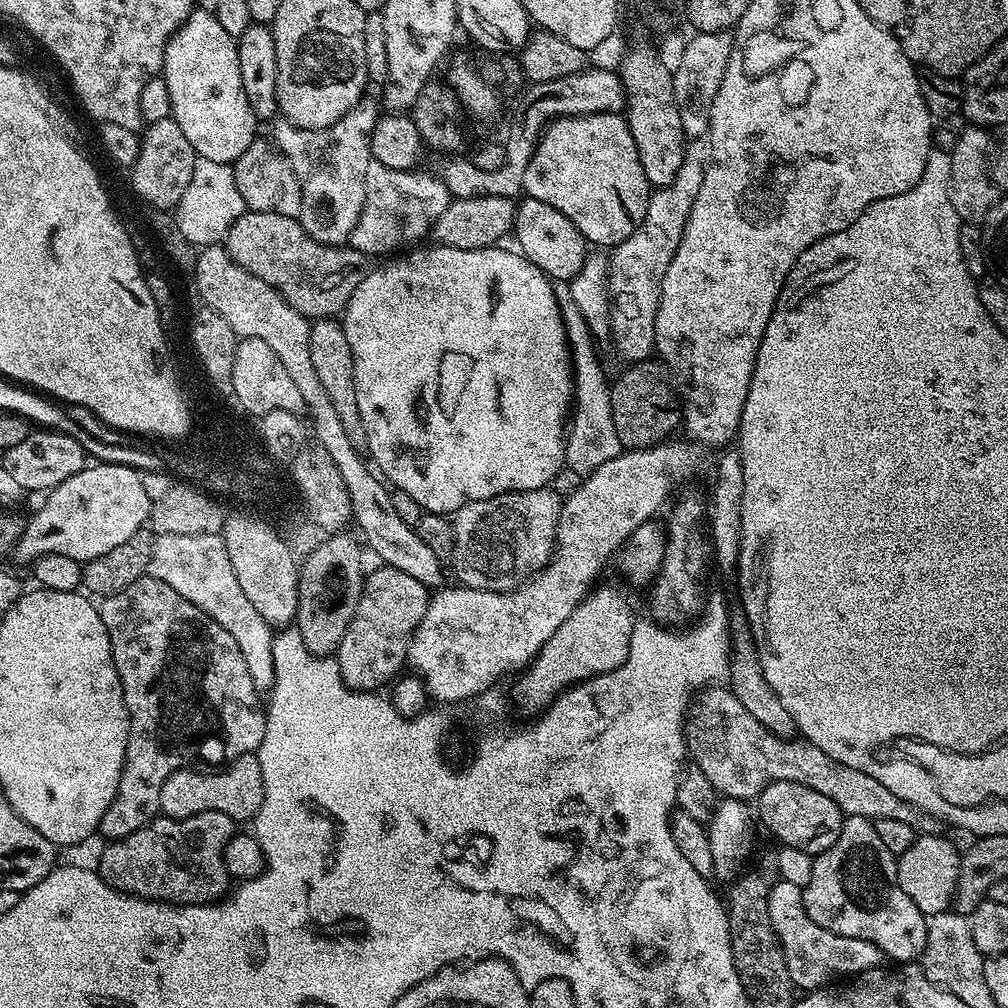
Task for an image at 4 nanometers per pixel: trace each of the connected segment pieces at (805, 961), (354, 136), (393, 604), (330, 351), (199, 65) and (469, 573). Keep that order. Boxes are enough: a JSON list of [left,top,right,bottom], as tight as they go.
[[768,879,882,989],[271,98,382,245],[334,565,430,692],[310,318,368,454],[162,8,258,165],[452,487,562,592]]

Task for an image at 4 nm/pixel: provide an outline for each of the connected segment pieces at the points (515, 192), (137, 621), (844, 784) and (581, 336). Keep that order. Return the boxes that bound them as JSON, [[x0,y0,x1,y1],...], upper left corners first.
[[440,66,627,199],[98,574,266,842],[686,686,937,834],[552,280,624,478]]

